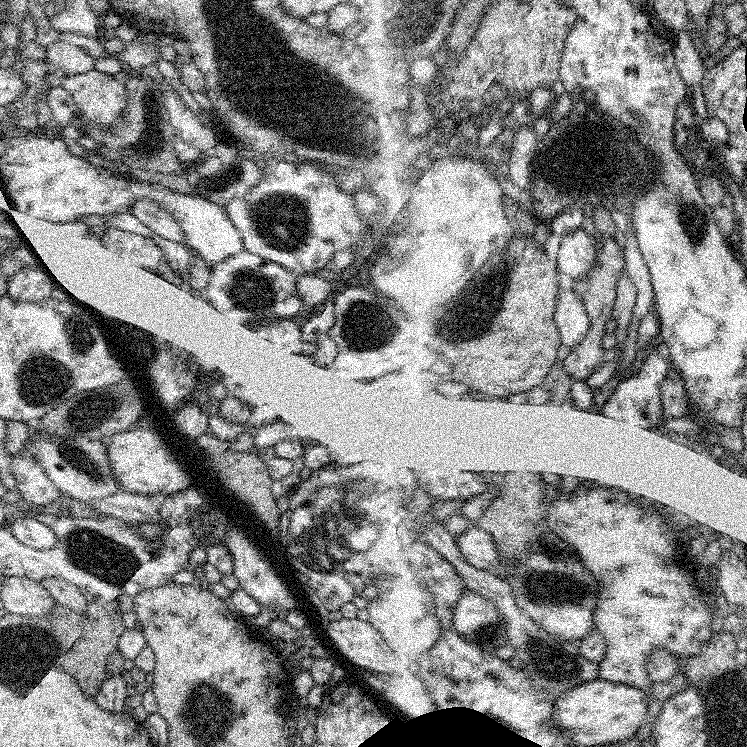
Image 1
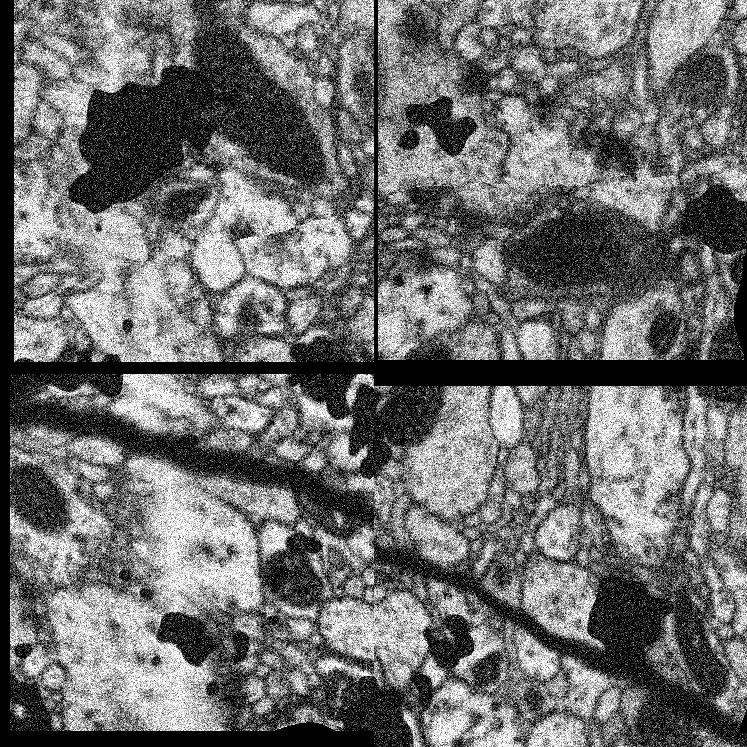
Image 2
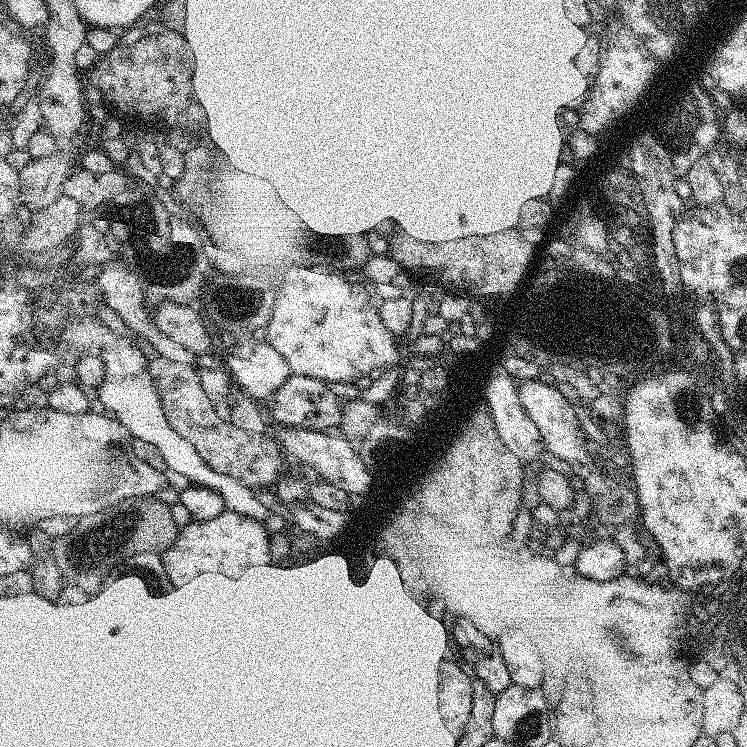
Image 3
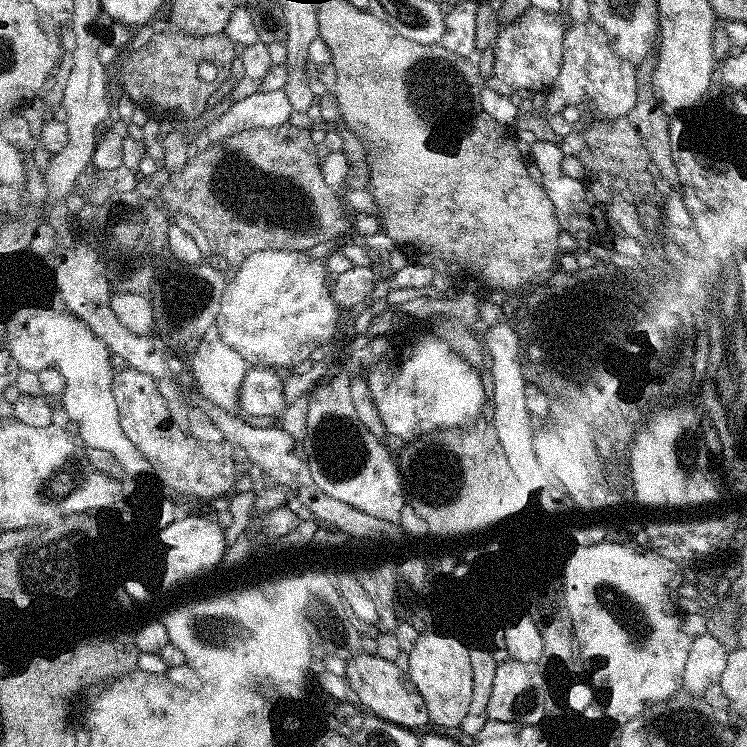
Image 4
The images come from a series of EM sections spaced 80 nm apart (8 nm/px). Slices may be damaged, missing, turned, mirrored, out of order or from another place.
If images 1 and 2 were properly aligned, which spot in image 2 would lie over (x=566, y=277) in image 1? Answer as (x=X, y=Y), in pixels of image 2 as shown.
(x=518, y=353)

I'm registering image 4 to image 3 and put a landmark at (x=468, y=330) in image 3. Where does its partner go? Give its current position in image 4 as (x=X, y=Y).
(x=427, y=293)

